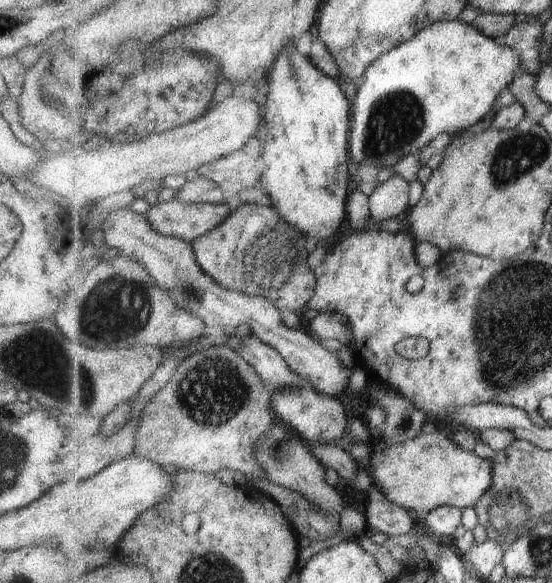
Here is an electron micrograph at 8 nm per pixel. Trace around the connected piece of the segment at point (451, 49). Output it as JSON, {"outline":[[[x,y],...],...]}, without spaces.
{"outline":[[[445,21],[438,22],[424,28],[421,32],[418,32],[411,40],[405,41],[397,48],[391,50],[387,54],[381,55],[368,71],[362,82],[359,84],[360,88],[356,94],[355,114],[353,114],[353,142],[351,142],[351,158],[357,162],[357,164],[363,164],[365,166],[375,165],[378,170],[383,168],[391,168],[395,166],[403,156],[409,156],[409,154],[417,155],[421,148],[425,148],[429,142],[435,140],[435,136],[439,134],[449,134],[450,136],[458,136],[459,134],[469,133],[469,128],[475,126],[477,122],[481,122],[482,118],[485,118],[491,108],[495,106],[497,98],[499,98],[499,92],[503,88],[509,88],[512,80],[515,79],[517,70],[520,70],[522,64],[520,63],[520,56],[502,41],[497,41],[491,37],[488,37],[485,33],[481,33],[479,29],[476,29],[472,24],[464,23],[463,21]]]}

